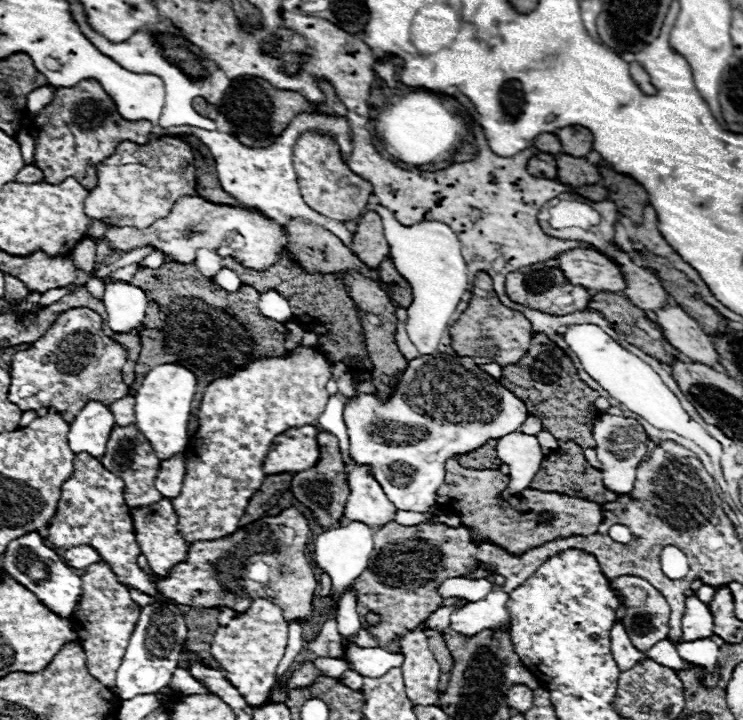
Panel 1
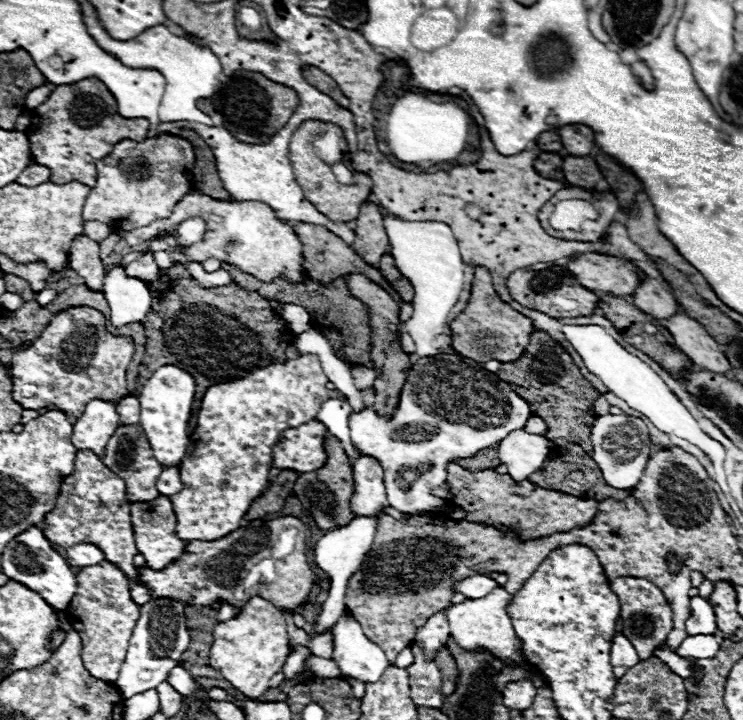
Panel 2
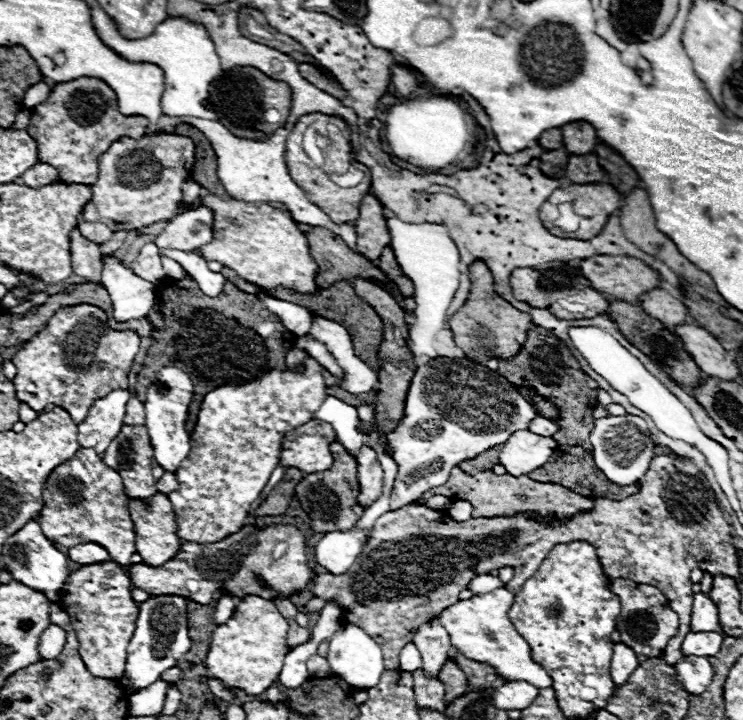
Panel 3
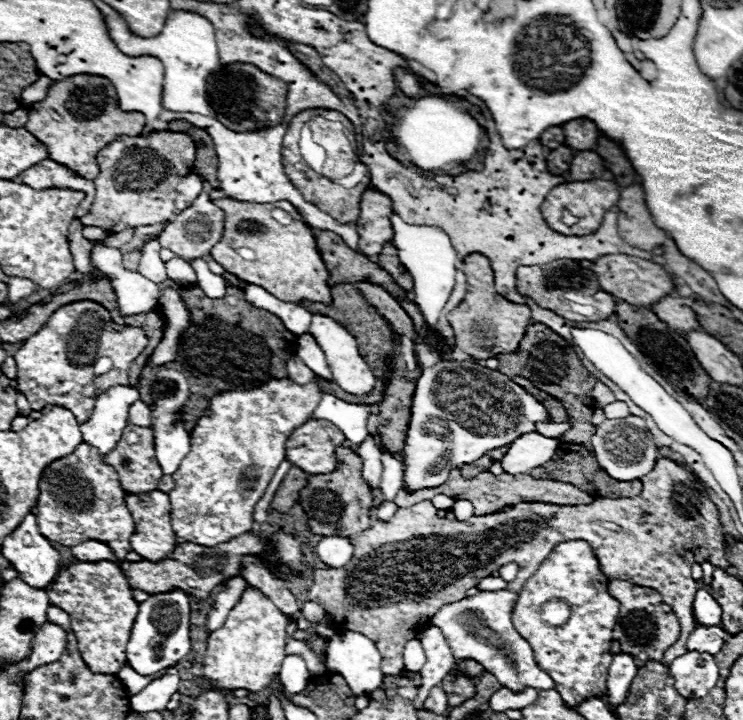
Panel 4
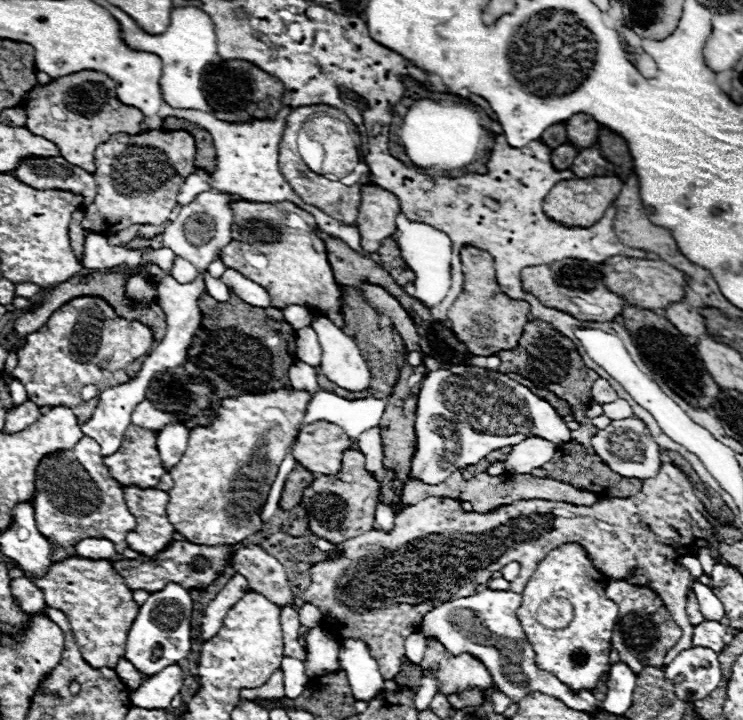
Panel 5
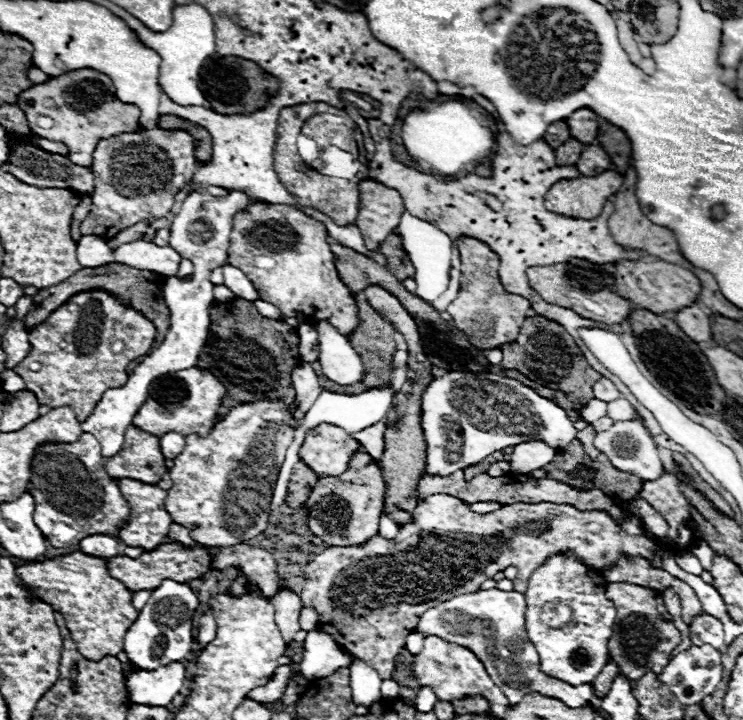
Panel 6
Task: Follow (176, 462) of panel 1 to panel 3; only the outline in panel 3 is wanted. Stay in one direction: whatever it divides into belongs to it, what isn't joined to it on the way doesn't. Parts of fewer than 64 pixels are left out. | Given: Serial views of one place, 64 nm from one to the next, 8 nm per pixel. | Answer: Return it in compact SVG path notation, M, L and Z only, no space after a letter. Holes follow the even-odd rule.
M164 474L158 482L158 492L164 492L164 494L170 494L172 490L178 488L178 480L174 474Z

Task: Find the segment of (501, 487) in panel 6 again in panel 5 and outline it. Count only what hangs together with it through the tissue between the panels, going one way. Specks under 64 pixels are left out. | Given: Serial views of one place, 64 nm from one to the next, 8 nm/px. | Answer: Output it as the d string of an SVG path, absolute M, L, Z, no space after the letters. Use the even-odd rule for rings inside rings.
M454 472L450 478L446 478L444 482L432 486L432 484L424 484L418 480L410 480L402 490L401 501L405 506L414 505L428 496L448 496L448 498L456 498L456 500L466 500L474 506L476 512L488 512L494 510L498 506L506 506L510 502L516 502L520 498L540 498L540 500L554 500L554 502L568 502L574 506L592 506L594 502L600 500L600 494L596 492L586 492L586 490L576 490L570 484L558 482L558 480L550 480L550 478L534 478L530 474L502 474L502 476L488 476L486 472L474 476L472 480L464 480L460 472Z

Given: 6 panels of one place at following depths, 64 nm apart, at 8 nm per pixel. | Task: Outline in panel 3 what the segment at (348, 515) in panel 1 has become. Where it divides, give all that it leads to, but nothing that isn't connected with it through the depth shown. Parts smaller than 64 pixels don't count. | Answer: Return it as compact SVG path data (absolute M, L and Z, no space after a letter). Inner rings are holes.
M366 444L360 448L356 460L358 460L358 480L362 486L358 500L366 508L382 494L382 474L384 472L380 468L376 452Z

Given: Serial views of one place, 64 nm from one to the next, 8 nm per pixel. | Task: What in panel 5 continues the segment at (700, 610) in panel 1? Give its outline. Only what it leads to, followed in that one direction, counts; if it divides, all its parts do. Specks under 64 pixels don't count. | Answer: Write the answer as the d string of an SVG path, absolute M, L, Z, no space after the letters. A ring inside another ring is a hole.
M694 578L692 590L694 590L696 598L700 600L698 604L700 604L700 610L702 610L704 618L710 618L710 620L720 622L724 618L724 606L722 606L720 598L714 592L708 592L710 586L704 586L704 584L698 582L698 578Z

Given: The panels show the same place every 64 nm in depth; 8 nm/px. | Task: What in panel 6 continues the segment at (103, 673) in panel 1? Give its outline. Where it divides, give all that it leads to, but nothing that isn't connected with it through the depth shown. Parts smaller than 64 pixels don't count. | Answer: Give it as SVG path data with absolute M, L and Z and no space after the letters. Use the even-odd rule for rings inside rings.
M76 550L42 562L24 564L16 570L16 574L40 596L40 600L48 602L64 616L80 654L90 660L100 660L124 650L124 634L138 618L138 612L132 608L132 592L108 574L106 560Z

